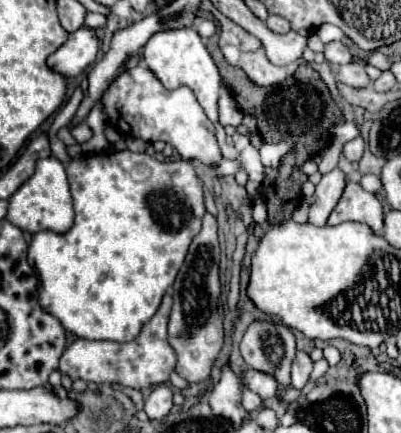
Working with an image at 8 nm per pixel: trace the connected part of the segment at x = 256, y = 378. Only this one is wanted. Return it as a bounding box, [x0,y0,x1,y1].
[245,368,277,400]

